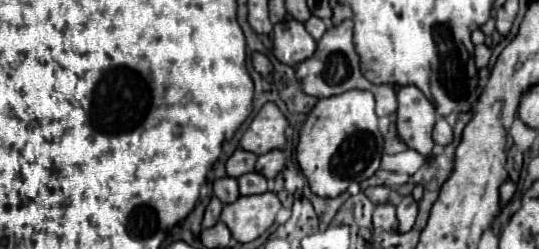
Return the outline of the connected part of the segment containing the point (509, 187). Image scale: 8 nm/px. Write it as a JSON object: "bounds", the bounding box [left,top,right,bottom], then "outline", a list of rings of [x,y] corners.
{"bounds":[499,180,515,208],"outline":[[[505,180],[505,182],[501,184],[501,188],[499,188],[499,194],[501,194],[501,198],[499,198],[499,206],[503,208],[503,206],[507,206],[509,200],[513,198],[513,194],[515,194],[515,184],[513,184],[511,180]]]}

